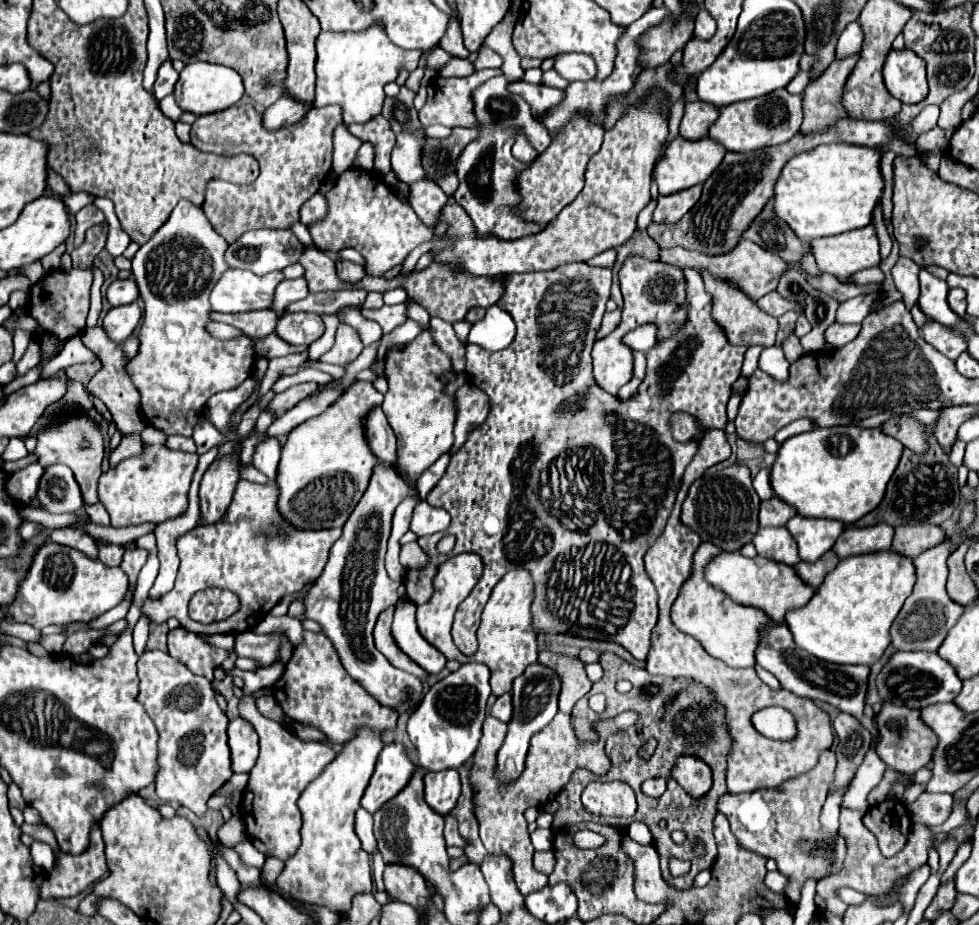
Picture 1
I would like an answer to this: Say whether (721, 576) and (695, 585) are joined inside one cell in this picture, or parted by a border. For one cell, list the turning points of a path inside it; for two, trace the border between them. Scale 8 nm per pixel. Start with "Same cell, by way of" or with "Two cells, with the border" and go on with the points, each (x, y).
Two cells, with the border (723, 551), (708, 562), (708, 565), (704, 568), (704, 578), (714, 588), (725, 592), (734, 602), (744, 606), (759, 608), (765, 612), (767, 617)

